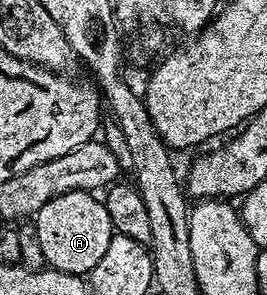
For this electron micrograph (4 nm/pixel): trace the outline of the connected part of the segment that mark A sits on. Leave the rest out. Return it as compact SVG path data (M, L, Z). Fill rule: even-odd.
M65 192L54 196L41 206L33 221L37 242L41 244L46 263L58 272L86 277L101 262L113 235L111 219L106 203L98 195L89 192Z

